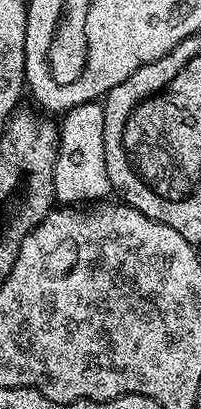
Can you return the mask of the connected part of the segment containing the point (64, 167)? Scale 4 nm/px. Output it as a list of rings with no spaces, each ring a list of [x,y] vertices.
[[[102,102],[77,105],[66,112],[62,119],[59,152],[55,162],[56,200],[63,205],[83,205],[88,201],[106,200],[112,190],[109,169],[105,169],[105,113]]]

